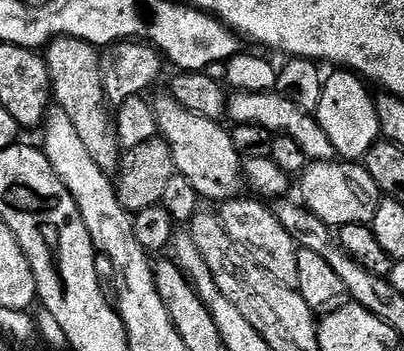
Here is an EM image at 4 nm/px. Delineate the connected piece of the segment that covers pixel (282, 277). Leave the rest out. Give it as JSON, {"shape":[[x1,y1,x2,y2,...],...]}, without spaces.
{"shape":[[255,197,243,198,233,198,220,206,221,226,233,242,251,251,253,261,261,269,271,274,281,285,296,288,299,279,299,269,296,266,298,246,292,235,279,223,278,217,264,200]]}

